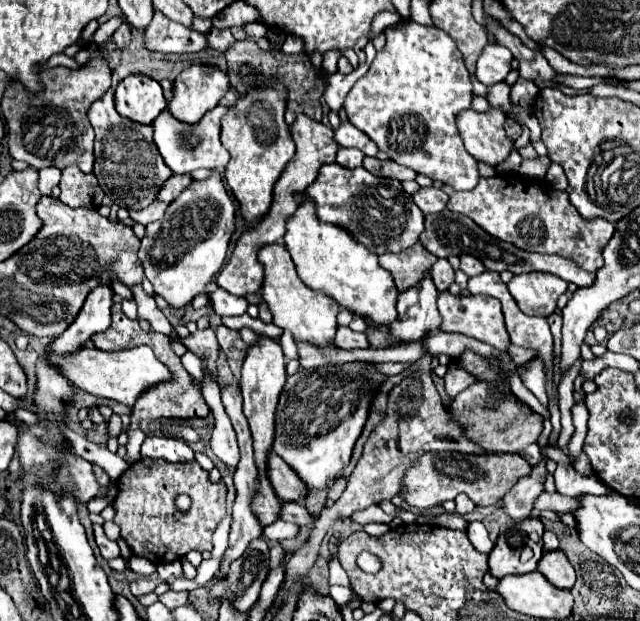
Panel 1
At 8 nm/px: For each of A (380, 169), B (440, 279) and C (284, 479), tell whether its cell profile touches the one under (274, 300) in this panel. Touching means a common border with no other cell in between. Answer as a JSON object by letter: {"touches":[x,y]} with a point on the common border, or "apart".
{"A":"apart","B":"apart","C":"apart"}

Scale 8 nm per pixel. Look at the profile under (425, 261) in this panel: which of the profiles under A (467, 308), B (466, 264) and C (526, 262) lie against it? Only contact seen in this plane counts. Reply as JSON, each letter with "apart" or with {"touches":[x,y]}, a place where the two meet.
{"A":"apart","B":"apart","C":{"touches":[427,249]}}

